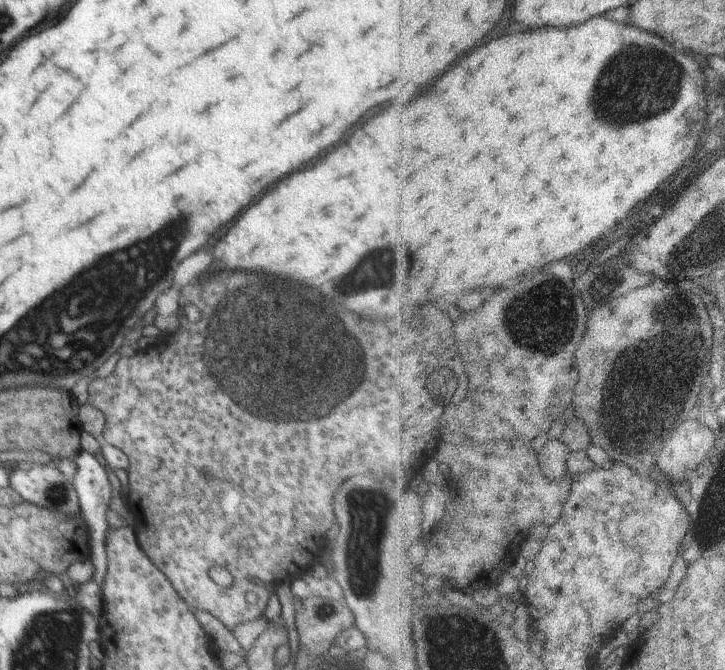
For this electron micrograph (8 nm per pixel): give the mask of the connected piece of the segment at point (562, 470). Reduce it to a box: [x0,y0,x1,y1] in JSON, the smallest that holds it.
[538,439,571,483]

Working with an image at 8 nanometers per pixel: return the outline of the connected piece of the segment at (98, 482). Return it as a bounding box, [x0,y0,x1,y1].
[70,450,112,591]

